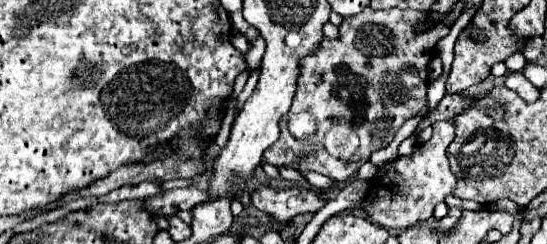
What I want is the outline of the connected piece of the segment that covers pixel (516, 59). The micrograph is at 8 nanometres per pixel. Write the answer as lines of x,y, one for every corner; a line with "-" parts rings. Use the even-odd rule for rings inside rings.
519,49
505,61
505,65
507,65
509,71
521,71
525,67
525,63
527,63
527,59
523,57
523,53
519,53

